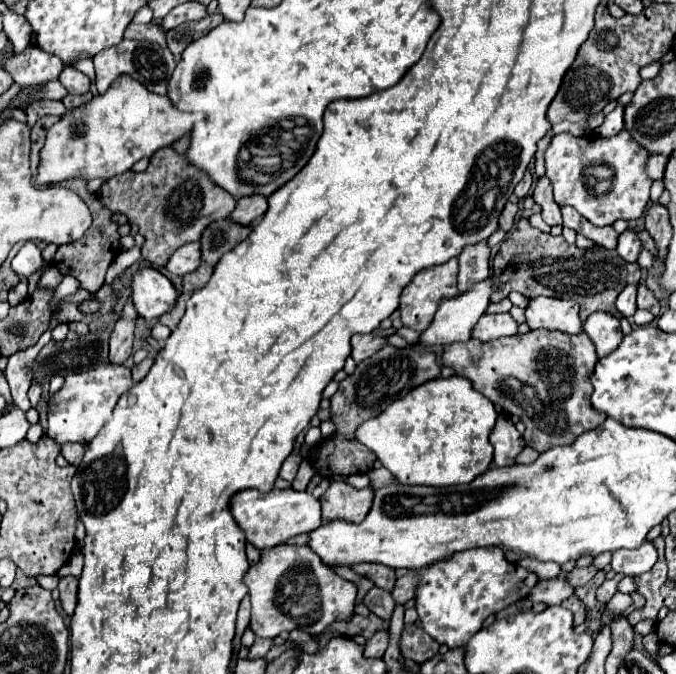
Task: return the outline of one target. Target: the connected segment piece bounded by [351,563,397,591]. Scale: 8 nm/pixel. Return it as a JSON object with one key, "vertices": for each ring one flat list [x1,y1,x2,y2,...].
{"vertices":[[355,563,351,567,357,575,363,575,367,579,371,579,377,587,385,589,385,591,391,591,393,585,395,585,395,571,389,569,387,565,377,565,377,563]]}

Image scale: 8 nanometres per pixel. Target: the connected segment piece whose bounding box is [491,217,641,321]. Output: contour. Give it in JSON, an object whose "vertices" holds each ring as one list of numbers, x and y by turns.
{"vertices":[[519,219,517,229,509,233,509,237,501,243,499,253,493,259,493,269,505,267,507,261,511,261,513,255,519,255,517,261,517,273,511,281,507,281,501,291,495,291,491,301,501,301,509,295,509,291,519,291,525,297,557,297,557,299,571,299,581,305,581,321,585,321,595,311,605,311,611,315,621,317,615,309,615,297,617,293,629,285,639,283,641,269,637,263,627,263,617,257,615,251,603,249,603,247,591,247,587,251,577,249,575,245,569,245,563,235,553,237,551,233,543,233,529,225,527,219]]}

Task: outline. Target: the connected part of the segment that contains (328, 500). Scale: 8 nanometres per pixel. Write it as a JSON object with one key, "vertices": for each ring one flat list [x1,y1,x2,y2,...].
{"vertices":[[333,481,321,495,323,521,343,519,349,523,361,523,373,505,373,489,353,489,345,481]]}

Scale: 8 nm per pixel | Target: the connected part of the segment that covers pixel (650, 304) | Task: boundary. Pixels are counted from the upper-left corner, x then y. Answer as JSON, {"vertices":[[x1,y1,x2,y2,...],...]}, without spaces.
{"vertices":[[643,283,637,285,637,307,639,309,649,309,655,317,659,315,659,301,655,299,655,295]]}

